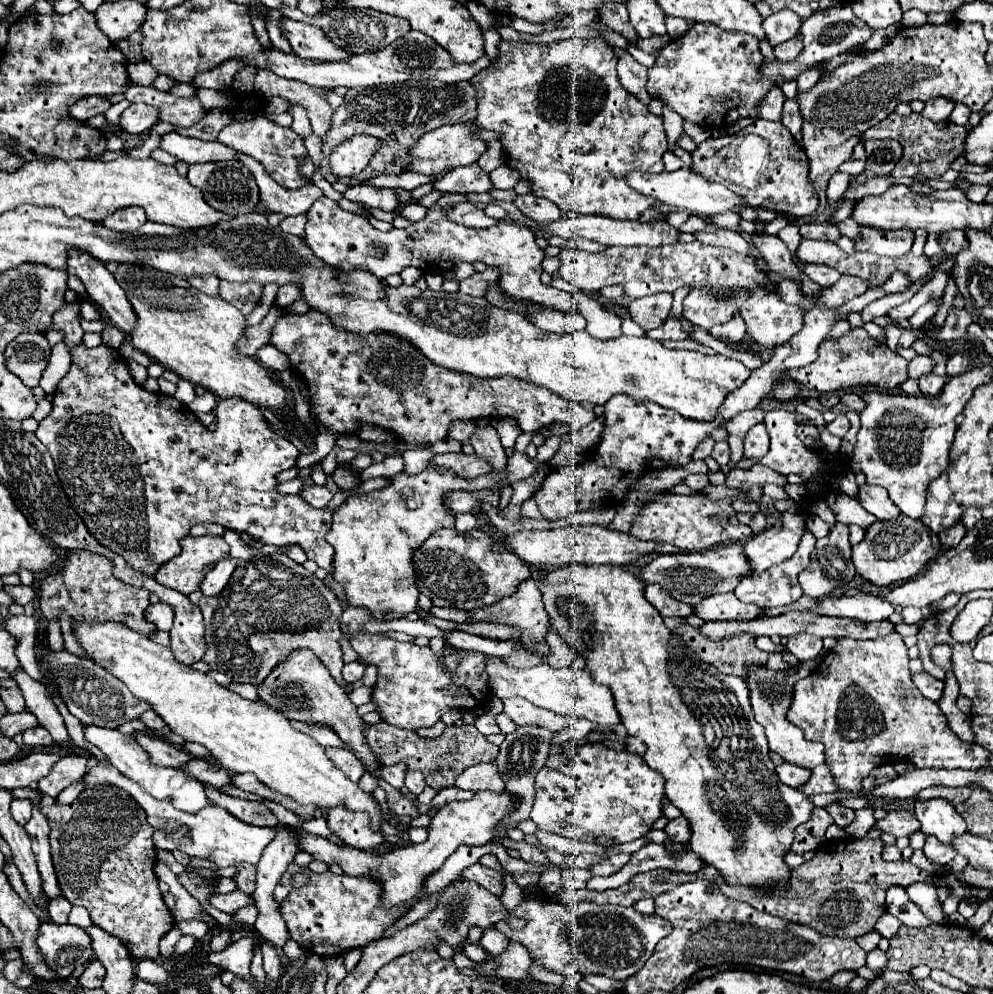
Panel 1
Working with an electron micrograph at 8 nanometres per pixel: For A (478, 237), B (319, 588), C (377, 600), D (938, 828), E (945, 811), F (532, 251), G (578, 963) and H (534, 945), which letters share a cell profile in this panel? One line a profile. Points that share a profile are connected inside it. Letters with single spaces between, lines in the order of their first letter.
A F
B
C
D E
G H

